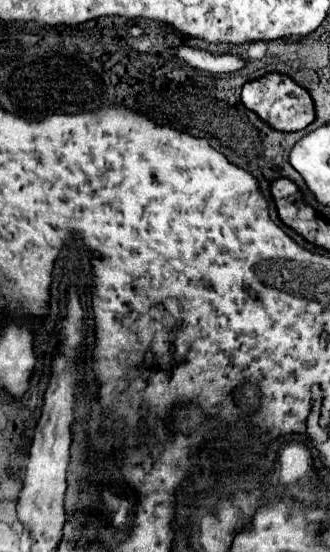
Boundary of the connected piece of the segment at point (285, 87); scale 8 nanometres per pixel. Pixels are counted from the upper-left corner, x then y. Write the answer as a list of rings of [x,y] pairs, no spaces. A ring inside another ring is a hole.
[[[266,74],[260,80],[248,82],[242,88],[242,102],[244,106],[248,106],[248,110],[256,112],[268,126],[280,132],[304,130],[310,122],[314,122],[314,102],[310,94],[284,74]]]

